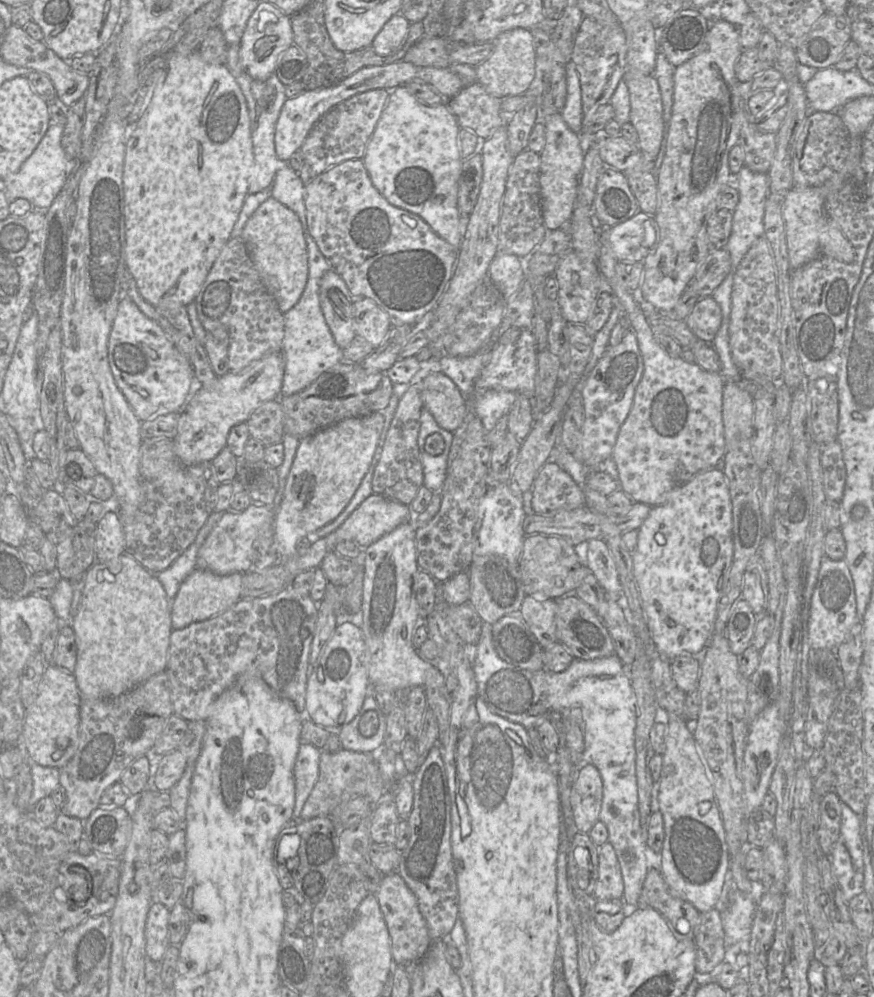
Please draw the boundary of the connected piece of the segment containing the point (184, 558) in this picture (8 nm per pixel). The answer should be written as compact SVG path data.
M212 512L194 542L165 570L156 574L171 604L183 581L197 568L198 551L224 512Z

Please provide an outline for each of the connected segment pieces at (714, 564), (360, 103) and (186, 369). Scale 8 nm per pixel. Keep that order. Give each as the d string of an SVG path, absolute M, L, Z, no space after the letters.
M715 468L697 474L671 492L663 503L652 506L649 515L638 529L638 541L632 556L634 575L647 613L648 628L661 656L667 660L672 660L679 655L700 656L713 635L717 602L733 561L732 503L727 478L723 470Z
M373 89L354 95L333 107L313 126L300 148L303 167L299 177L305 185L341 162L363 158L388 98L389 91L386 89Z
M128 296L119 302L113 320L108 339L108 362L117 387L141 422L180 412L184 407L195 377L189 358L179 352L159 324L145 316Z

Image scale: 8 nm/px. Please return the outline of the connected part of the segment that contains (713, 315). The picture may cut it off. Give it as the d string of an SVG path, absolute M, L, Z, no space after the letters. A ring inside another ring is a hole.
M711 296L700 298L685 322L698 339L712 343L722 323L721 308Z

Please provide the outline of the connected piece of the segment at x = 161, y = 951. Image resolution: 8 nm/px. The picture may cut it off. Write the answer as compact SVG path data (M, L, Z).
M154 901L148 911L145 925L146 954L154 962L160 963L170 945L168 921L170 909Z

